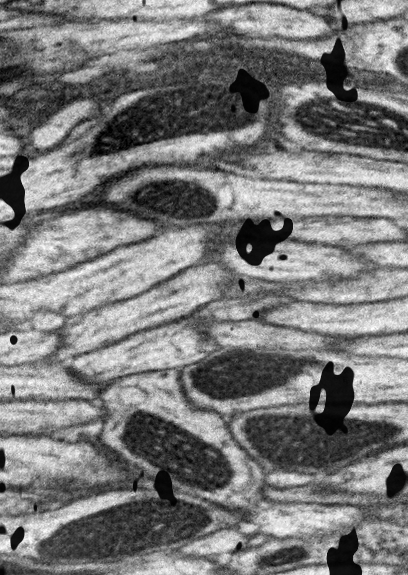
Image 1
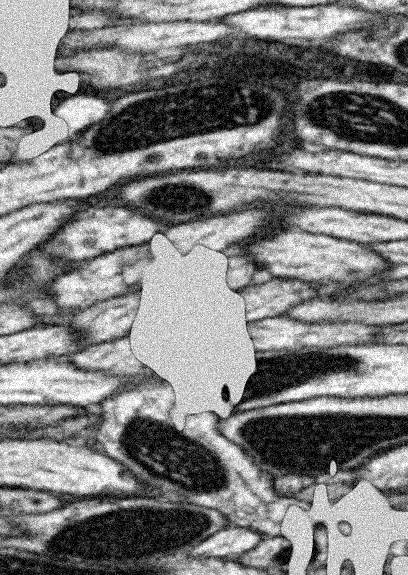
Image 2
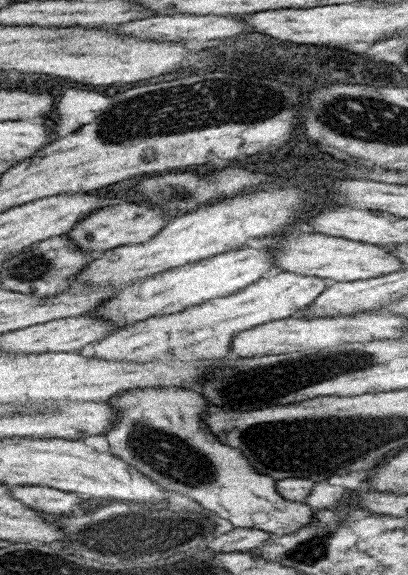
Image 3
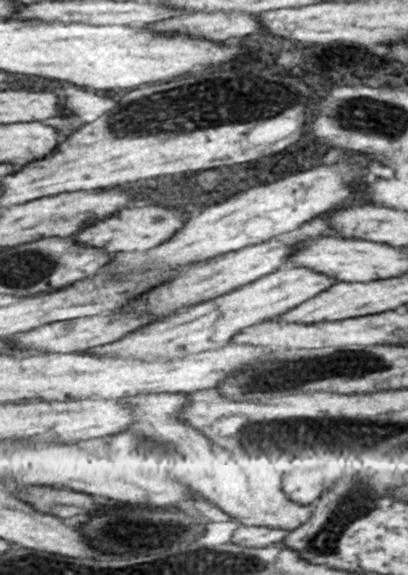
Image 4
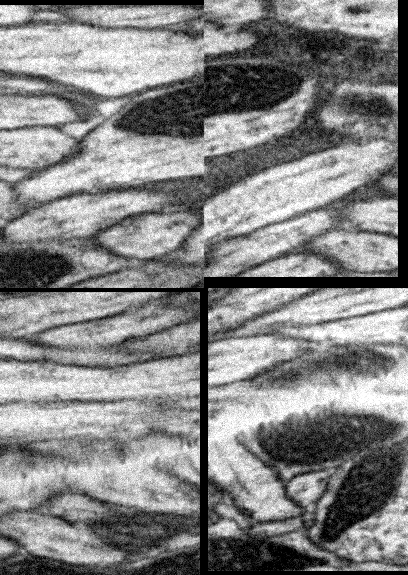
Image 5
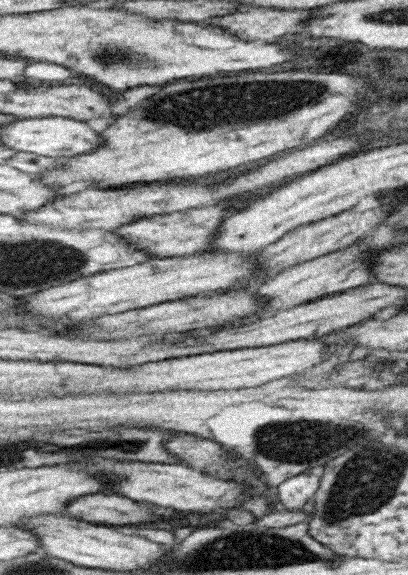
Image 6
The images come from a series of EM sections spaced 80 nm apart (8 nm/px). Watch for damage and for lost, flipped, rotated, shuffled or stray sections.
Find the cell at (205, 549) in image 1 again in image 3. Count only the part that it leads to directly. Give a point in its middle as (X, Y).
(247, 539)

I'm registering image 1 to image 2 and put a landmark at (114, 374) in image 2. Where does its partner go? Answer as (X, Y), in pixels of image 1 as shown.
(116, 373)

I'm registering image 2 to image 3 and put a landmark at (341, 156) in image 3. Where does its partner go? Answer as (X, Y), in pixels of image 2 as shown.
(343, 155)

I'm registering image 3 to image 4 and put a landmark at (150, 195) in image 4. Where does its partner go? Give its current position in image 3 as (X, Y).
(149, 191)

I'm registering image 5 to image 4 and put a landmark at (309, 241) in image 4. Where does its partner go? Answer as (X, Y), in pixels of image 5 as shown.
(299, 231)

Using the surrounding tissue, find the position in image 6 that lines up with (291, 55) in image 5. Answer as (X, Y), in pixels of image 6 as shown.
(303, 70)

